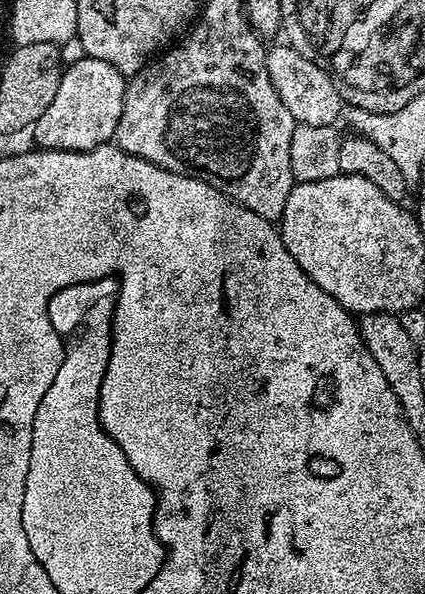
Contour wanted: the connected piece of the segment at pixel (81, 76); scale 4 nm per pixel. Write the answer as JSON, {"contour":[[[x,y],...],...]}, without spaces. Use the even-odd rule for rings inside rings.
{"contour":[[[77,56],[76,62],[65,68],[58,83],[58,92],[50,107],[42,111],[30,130],[35,144],[49,151],[86,151],[109,144],[115,138],[118,119],[122,119],[125,74],[118,72],[102,59]]]}

